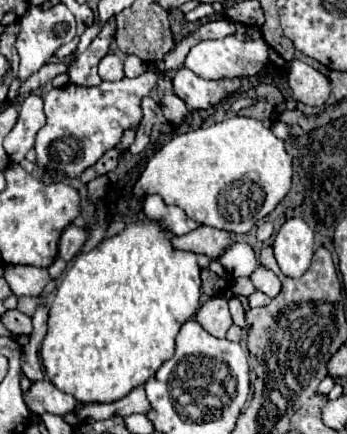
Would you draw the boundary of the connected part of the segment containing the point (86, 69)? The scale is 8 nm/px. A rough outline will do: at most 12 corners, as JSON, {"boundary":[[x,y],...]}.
{"boundary":[[111,18],[91,46],[71,62],[71,84],[101,84],[97,64],[107,54],[115,20]]}

